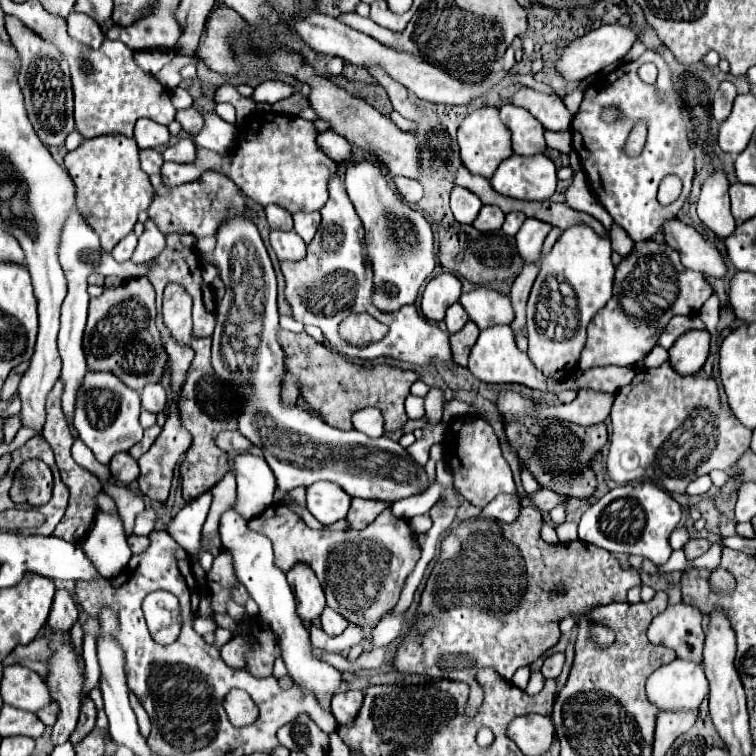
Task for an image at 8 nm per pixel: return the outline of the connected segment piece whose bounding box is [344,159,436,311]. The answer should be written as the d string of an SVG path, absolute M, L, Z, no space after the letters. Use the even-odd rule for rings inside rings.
M360 159L352 161L346 165L346 193L358 213L358 217L364 223L366 229L366 247L368 247L368 257L374 267L374 305L380 311L396 311L402 305L414 303L418 297L418 289L424 283L424 279L434 271L436 257L434 257L434 235L430 229L430 223L424 219L424 215L416 209L410 209L400 193L396 191L396 185L390 181L386 171L378 165L372 163L370 159Z

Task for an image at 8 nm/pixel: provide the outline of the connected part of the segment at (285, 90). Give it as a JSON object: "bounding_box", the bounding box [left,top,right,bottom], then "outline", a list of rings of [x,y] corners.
{"bounding_box":[254,81,296,103],"outline":[[[264,81],[260,83],[256,89],[254,89],[254,101],[256,103],[276,103],[280,99],[286,99],[290,97],[292,93],[296,93],[296,87],[292,83],[284,83],[284,81]]]}

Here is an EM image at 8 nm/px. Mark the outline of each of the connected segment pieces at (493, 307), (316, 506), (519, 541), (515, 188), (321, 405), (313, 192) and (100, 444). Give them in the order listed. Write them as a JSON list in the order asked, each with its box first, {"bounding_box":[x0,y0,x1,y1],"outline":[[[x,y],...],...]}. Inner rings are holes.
[{"bounding_box":[460,287,514,329],"outline":[[[478,287],[470,293],[462,293],[460,303],[470,315],[470,321],[478,325],[478,329],[488,329],[492,325],[510,325],[514,319],[510,299],[486,287]]]},{"bounding_box":[308,481,352,525],"outline":[[[320,481],[308,487],[308,511],[324,525],[332,525],[348,515],[352,497],[336,483]]]},{"bounding_box":[392,505,642,685],"outline":[[[530,505],[530,507],[522,507],[518,519],[512,521],[512,523],[500,523],[500,521],[494,521],[494,519],[472,517],[472,519],[460,523],[458,527],[454,527],[454,529],[450,531],[450,535],[446,535],[442,555],[440,555],[440,557],[436,559],[436,563],[434,563],[434,569],[432,569],[432,573],[430,573],[430,577],[428,577],[428,581],[426,581],[426,587],[424,587],[424,591],[422,591],[420,605],[418,605],[418,609],[416,609],[418,621],[420,621],[422,617],[432,617],[432,619],[436,619],[436,625],[434,625],[430,631],[426,631],[426,633],[420,633],[416,627],[410,627],[410,629],[406,631],[406,635],[402,637],[402,643],[398,645],[398,649],[396,649],[396,653],[394,653],[394,661],[392,661],[394,669],[400,671],[400,673],[418,673],[418,675],[426,673],[426,675],[430,675],[430,677],[434,677],[434,679],[456,679],[456,681],[464,681],[464,683],[470,685],[470,683],[474,683],[474,675],[476,675],[476,671],[480,671],[480,667],[494,667],[504,679],[510,681],[512,675],[514,675],[514,671],[516,671],[518,667],[524,667],[524,665],[534,663],[542,653],[546,653],[552,645],[558,643],[558,639],[560,639],[558,623],[560,623],[566,615],[576,617],[580,611],[590,611],[590,609],[596,607],[596,605],[608,605],[608,603],[614,603],[614,601],[626,601],[626,593],[628,593],[632,587],[640,587],[640,585],[642,585],[638,571],[634,569],[634,573],[632,573],[632,569],[622,569],[620,563],[618,563],[618,559],[612,557],[608,551],[604,551],[604,549],[600,549],[600,547],[594,547],[594,545],[588,545],[588,543],[584,543],[584,541],[548,545],[548,543],[544,543],[542,537],[540,537],[540,527],[542,527],[542,515],[540,515],[540,511],[538,511],[536,507],[532,507],[532,505]],[[558,583],[566,583],[568,591],[566,591],[564,595],[560,595],[560,597],[552,597],[550,591],[552,591]]]},{"bounding_box":[490,153,556,201],"outline":[[[542,153],[534,157],[512,155],[500,163],[490,183],[506,197],[546,201],[556,191],[556,167]]]},{"bounding_box":[278,329,420,431],"outline":[[[278,329],[278,339],[284,351],[284,373],[292,373],[298,377],[298,389],[302,399],[308,403],[308,409],[320,415],[328,425],[348,431],[352,429],[352,413],[370,405],[382,411],[386,431],[402,429],[408,421],[404,399],[410,393],[410,385],[420,379],[418,373],[402,371],[392,363],[374,363],[370,367],[354,365],[340,353],[314,341],[304,331],[292,333],[286,329]]]},{"bounding_box":[162,111,338,213],"outline":[[[254,111],[244,119],[244,125],[238,127],[238,143],[230,155],[214,155],[214,151],[198,147],[192,163],[166,161],[162,165],[162,179],[168,187],[176,187],[180,183],[196,181],[204,171],[216,169],[230,177],[246,197],[262,207],[274,203],[290,213],[312,213],[322,209],[328,201],[328,181],[338,169],[336,161],[316,145],[316,137],[318,129],[314,127],[314,121],[274,111]]]},{"bounding_box":[74,371,144,465],"outline":[[[96,371],[86,373],[84,385],[80,387],[76,399],[74,427],[78,429],[80,439],[92,449],[94,457],[102,465],[108,465],[116,453],[122,451],[128,453],[142,439],[144,429],[138,417],[140,417],[140,393],[120,383],[116,375],[96,373]]]}]

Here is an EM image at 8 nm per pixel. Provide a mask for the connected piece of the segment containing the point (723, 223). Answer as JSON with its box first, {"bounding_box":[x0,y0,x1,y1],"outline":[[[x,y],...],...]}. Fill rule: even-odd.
{"bounding_box":[698,171,736,239],"outline":[[[714,171],[710,179],[704,181],[702,193],[698,199],[698,219],[708,227],[718,239],[726,239],[736,231],[736,221],[730,213],[728,197],[730,181],[722,171]]]}

